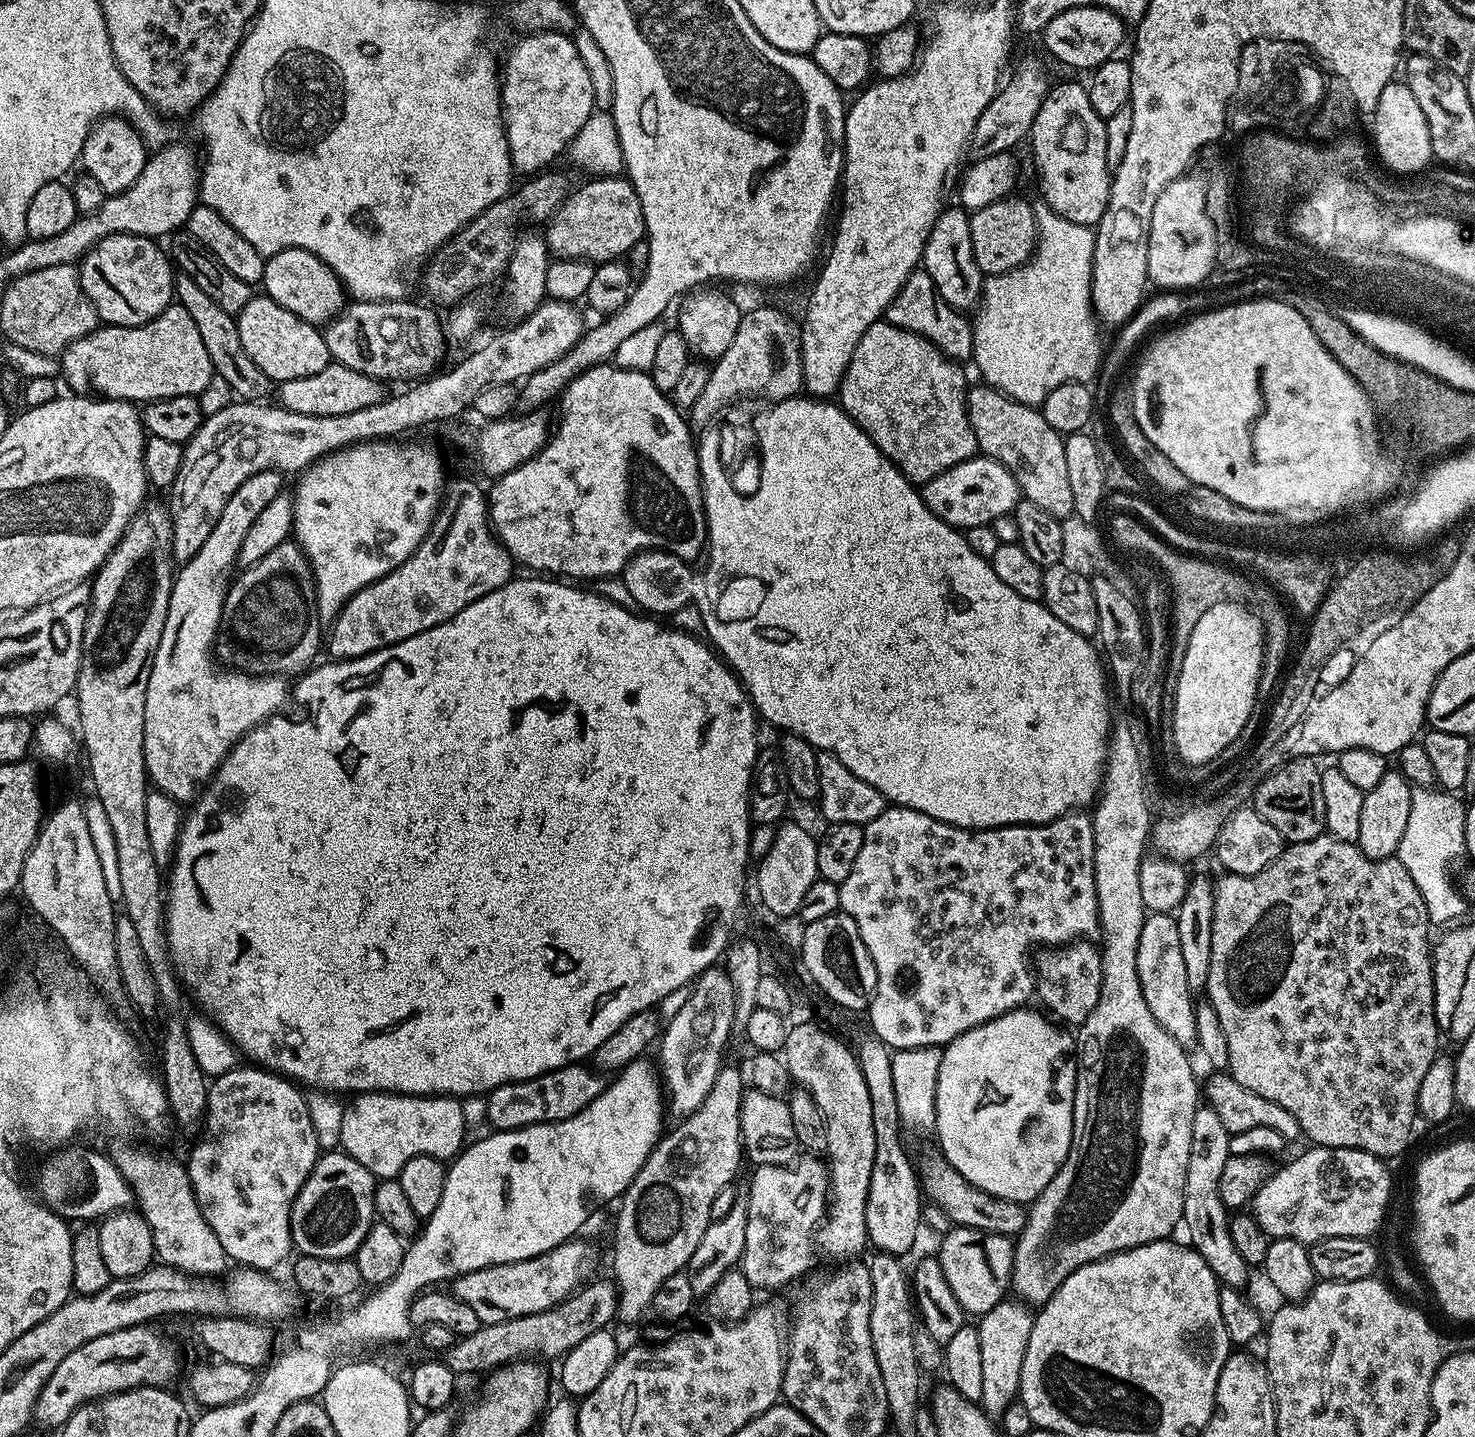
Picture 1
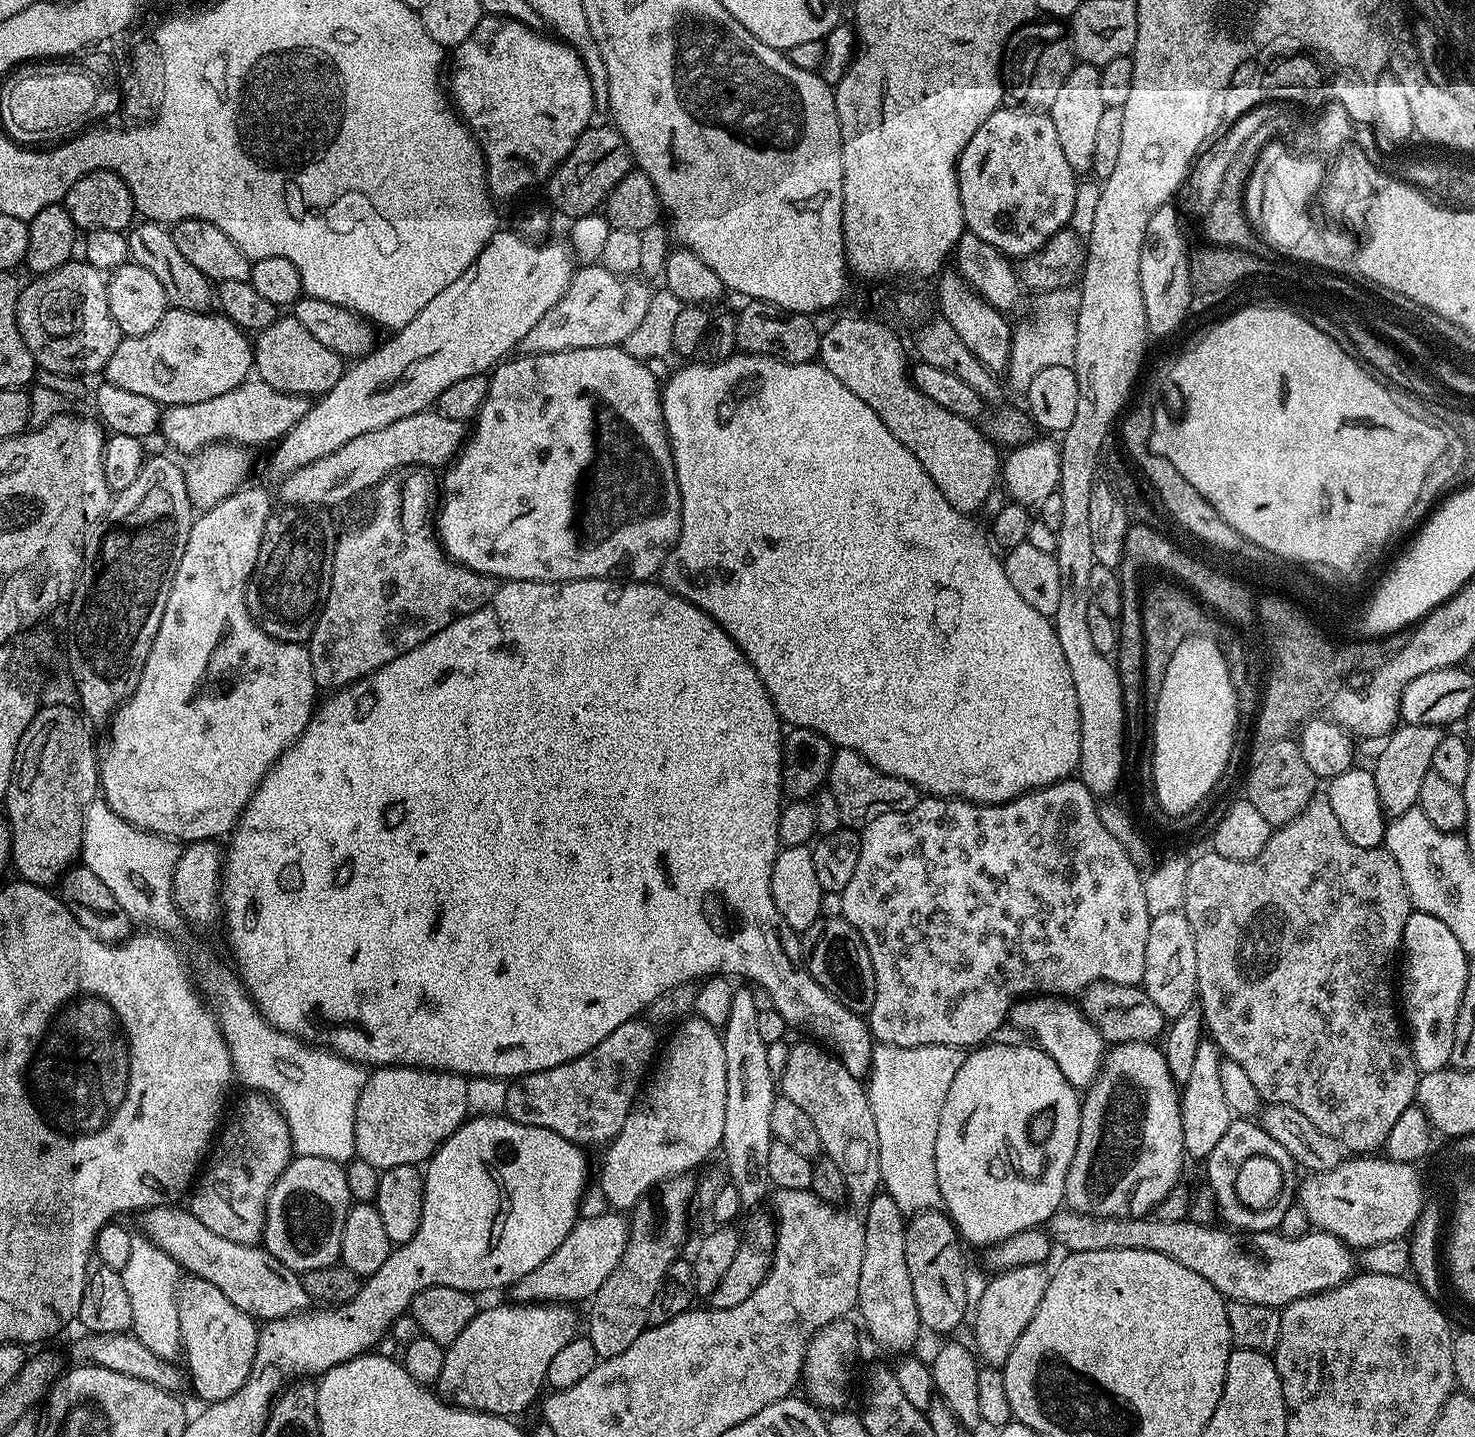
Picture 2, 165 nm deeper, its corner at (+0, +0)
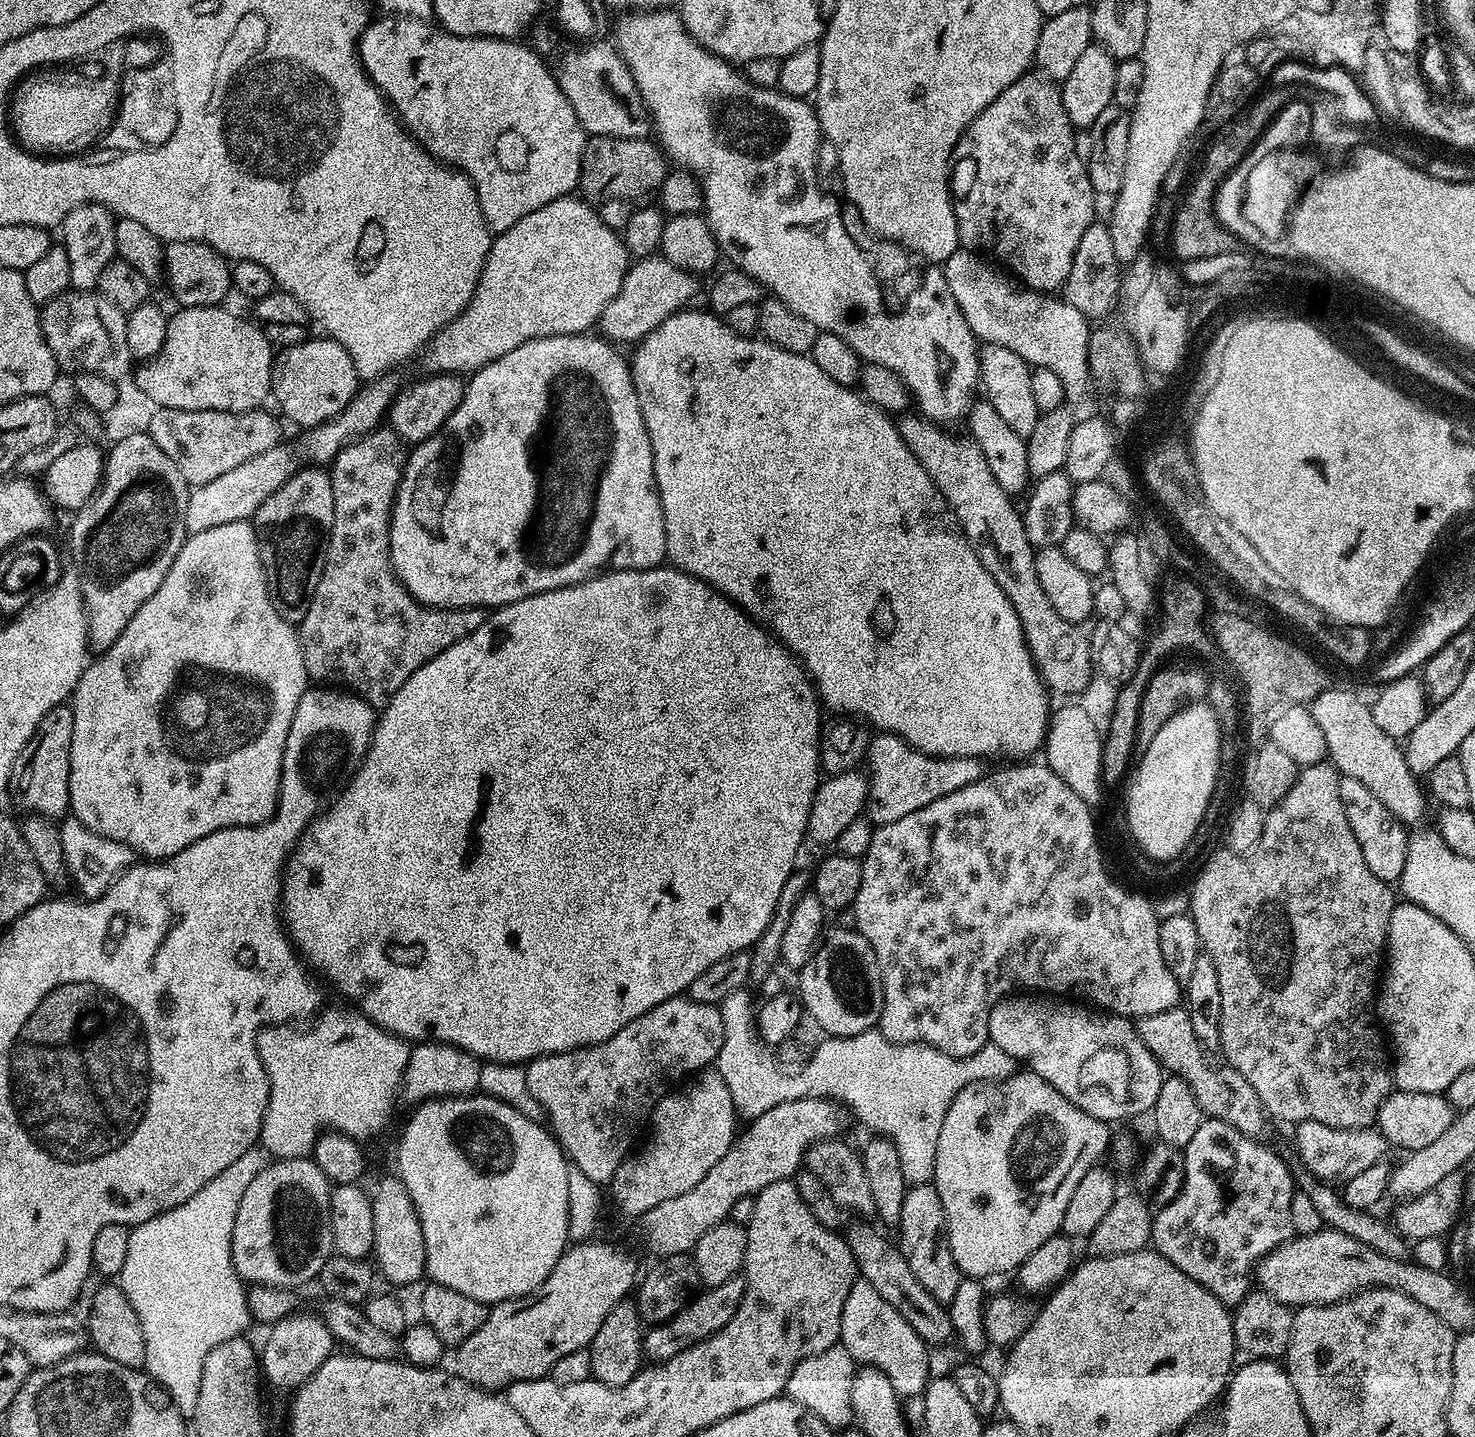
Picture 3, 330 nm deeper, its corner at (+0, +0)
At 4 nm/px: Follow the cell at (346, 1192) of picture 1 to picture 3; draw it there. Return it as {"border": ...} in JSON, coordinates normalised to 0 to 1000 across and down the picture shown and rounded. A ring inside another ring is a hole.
{"border":[[[211,806],[203,807],[188,807],[184,811],[177,812],[176,816],[167,825],[164,836],[159,848],[157,859],[157,878],[163,890],[169,894],[180,894],[184,896],[203,898],[205,894],[215,890],[218,881],[226,873],[224,859],[224,834],[226,825]]]}

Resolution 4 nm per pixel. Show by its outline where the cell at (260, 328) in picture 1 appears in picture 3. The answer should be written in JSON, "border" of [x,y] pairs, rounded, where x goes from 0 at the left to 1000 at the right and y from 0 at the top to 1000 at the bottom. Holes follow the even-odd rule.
{"border":[[[209,235],[205,237],[202,241],[197,241],[196,242],[191,242],[186,246],[184,252],[184,271],[184,278],[187,278],[188,283],[193,286],[192,292],[193,293],[199,292],[203,297],[203,299],[214,298],[216,295],[220,295],[222,292],[225,292],[228,289],[232,288],[232,285],[235,285],[235,283],[241,276],[243,271],[245,269],[245,265],[240,257],[240,252],[237,249],[237,246],[229,238],[222,235]]]}

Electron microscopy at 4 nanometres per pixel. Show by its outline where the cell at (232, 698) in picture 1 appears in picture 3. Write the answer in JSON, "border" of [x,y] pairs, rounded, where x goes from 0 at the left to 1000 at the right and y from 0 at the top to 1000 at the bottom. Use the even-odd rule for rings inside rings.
{"border":[[[162,362],[161,363],[153,363],[151,366],[142,366],[142,369],[129,371],[125,376],[123,383],[121,383],[121,388],[118,388],[118,394],[115,394],[113,402],[110,402],[110,408],[107,408],[107,411],[104,411],[104,413],[102,413],[102,416],[96,422],[96,424],[94,424],[94,427],[91,427],[91,430],[88,430],[85,438],[83,438],[80,447],[77,447],[77,450],[75,450],[73,454],[66,456],[57,466],[56,472],[47,485],[47,492],[50,497],[50,511],[47,514],[47,558],[46,559],[48,567],[53,572],[56,572],[56,575],[64,578],[67,582],[77,583],[77,586],[83,586],[85,589],[88,589],[90,594],[95,595],[96,593],[98,595],[96,596],[103,600],[113,598],[114,596],[126,592],[126,589],[134,586],[134,583],[140,583],[140,580],[145,580],[151,576],[172,576],[173,573],[180,573],[184,570],[184,567],[187,566],[187,560],[190,558],[190,542],[191,541],[191,527],[194,522],[194,511],[197,511],[197,502],[199,502],[199,494],[202,494],[202,489],[205,486],[206,482],[209,481],[209,479],[210,471],[205,458],[201,438],[190,429],[182,413],[182,404],[179,402],[179,392],[176,390],[176,379],[174,376],[173,367],[167,362]]]}

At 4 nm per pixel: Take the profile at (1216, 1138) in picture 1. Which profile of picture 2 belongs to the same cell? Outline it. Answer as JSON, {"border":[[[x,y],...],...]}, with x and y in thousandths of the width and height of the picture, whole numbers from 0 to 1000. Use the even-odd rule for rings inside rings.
{"border":[[[816,722],[807,745],[807,750],[801,753],[800,761],[800,777],[801,778],[801,792],[803,800],[806,808],[818,808],[820,803],[823,803],[823,797],[828,793],[828,789],[835,783],[837,775],[832,768],[831,759],[828,759],[826,740],[828,737],[827,731],[821,723]]]}

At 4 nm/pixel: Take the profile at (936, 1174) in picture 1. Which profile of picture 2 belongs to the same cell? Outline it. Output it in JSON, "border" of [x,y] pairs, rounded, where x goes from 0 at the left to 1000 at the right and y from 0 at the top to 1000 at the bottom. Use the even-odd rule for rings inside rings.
{"border":[[[719,842],[713,847],[712,850],[712,860],[717,866],[722,866],[722,869],[724,871],[738,871],[739,870],[782,870],[785,873],[791,873],[791,875],[796,875],[796,878],[799,878],[801,881],[804,881],[804,884],[809,884],[809,887],[815,887],[815,889],[818,889],[818,892],[820,892],[820,895],[823,895],[823,898],[826,898],[827,901],[832,903],[833,905],[841,905],[842,906],[847,906],[848,907],[855,907],[856,909],[861,909],[862,910],[868,912],[871,908],[877,906],[880,903],[885,903],[886,902],[892,902],[894,899],[898,898],[906,898],[909,896],[917,888],[917,884],[920,884],[921,880],[918,876],[918,871],[915,866],[911,863],[903,860],[900,857],[893,857],[888,856],[883,862],[875,863],[871,860],[868,859],[867,857],[862,857],[845,857],[840,856],[831,856],[827,855],[818,855],[816,852],[810,852],[808,848],[805,848],[801,850],[788,850],[784,848],[769,848],[766,846],[744,846],[738,845],[735,842]]]}

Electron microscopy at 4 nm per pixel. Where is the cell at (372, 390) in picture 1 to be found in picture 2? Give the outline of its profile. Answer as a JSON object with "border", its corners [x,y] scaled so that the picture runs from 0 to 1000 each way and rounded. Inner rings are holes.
{"border":[[[169,263],[165,267],[148,277],[131,281],[117,281],[108,290],[108,301],[117,312],[124,316],[135,315],[142,309],[157,308],[172,310],[188,307],[209,287],[208,275],[192,273],[176,263]]]}

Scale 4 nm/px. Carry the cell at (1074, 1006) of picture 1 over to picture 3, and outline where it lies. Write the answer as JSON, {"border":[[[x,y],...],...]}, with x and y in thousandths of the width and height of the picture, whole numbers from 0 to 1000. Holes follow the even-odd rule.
{"border":[[[798,700],[788,703],[788,706],[774,707],[769,716],[774,725],[777,725],[780,733],[782,733],[787,744],[800,749],[807,756],[817,777],[830,779],[845,791],[856,791],[858,775],[853,761],[850,761],[850,756],[847,756],[847,753],[845,753],[845,750],[842,750],[839,745],[832,742],[826,743],[819,738],[820,733],[814,724],[809,722],[809,716],[807,715],[807,706],[805,703]]]}

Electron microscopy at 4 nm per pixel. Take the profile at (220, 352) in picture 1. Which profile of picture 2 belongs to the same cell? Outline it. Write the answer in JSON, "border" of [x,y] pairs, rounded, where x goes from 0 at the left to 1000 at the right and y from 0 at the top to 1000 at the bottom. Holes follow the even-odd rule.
{"border":[[[95,154],[86,162],[87,177],[92,183],[95,184],[110,198],[113,202],[115,212],[129,217],[143,218],[145,214],[145,198],[137,191],[137,188],[132,184],[121,175],[118,169],[116,161],[108,154]]]}

